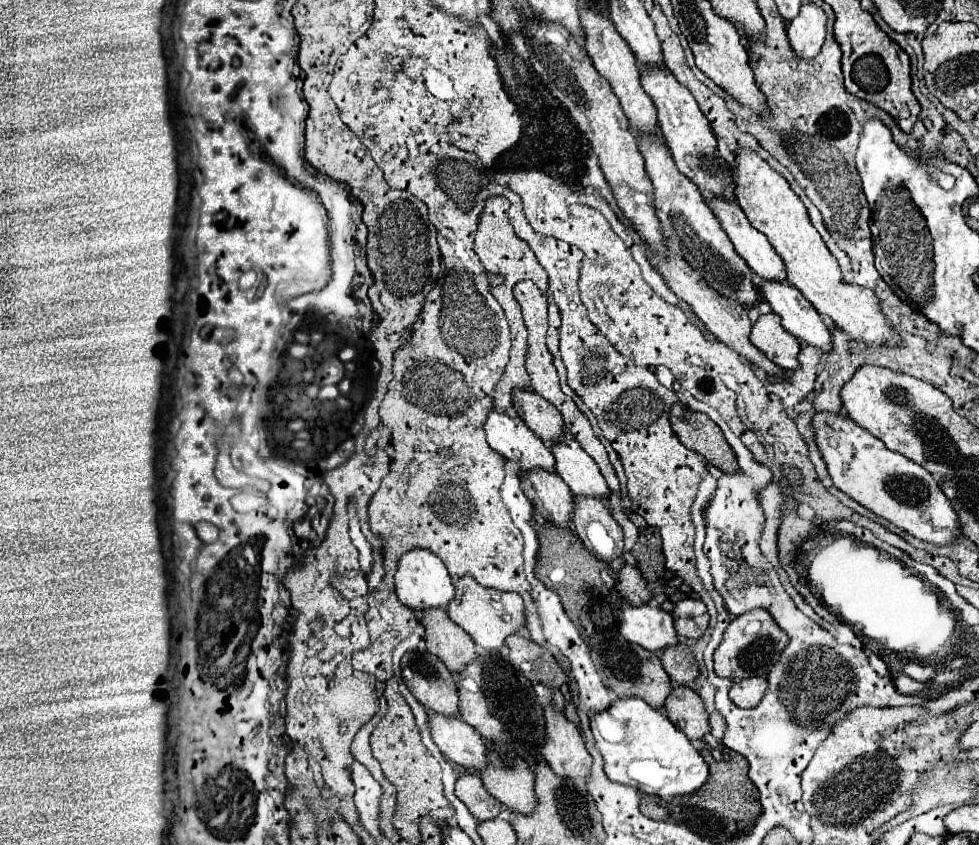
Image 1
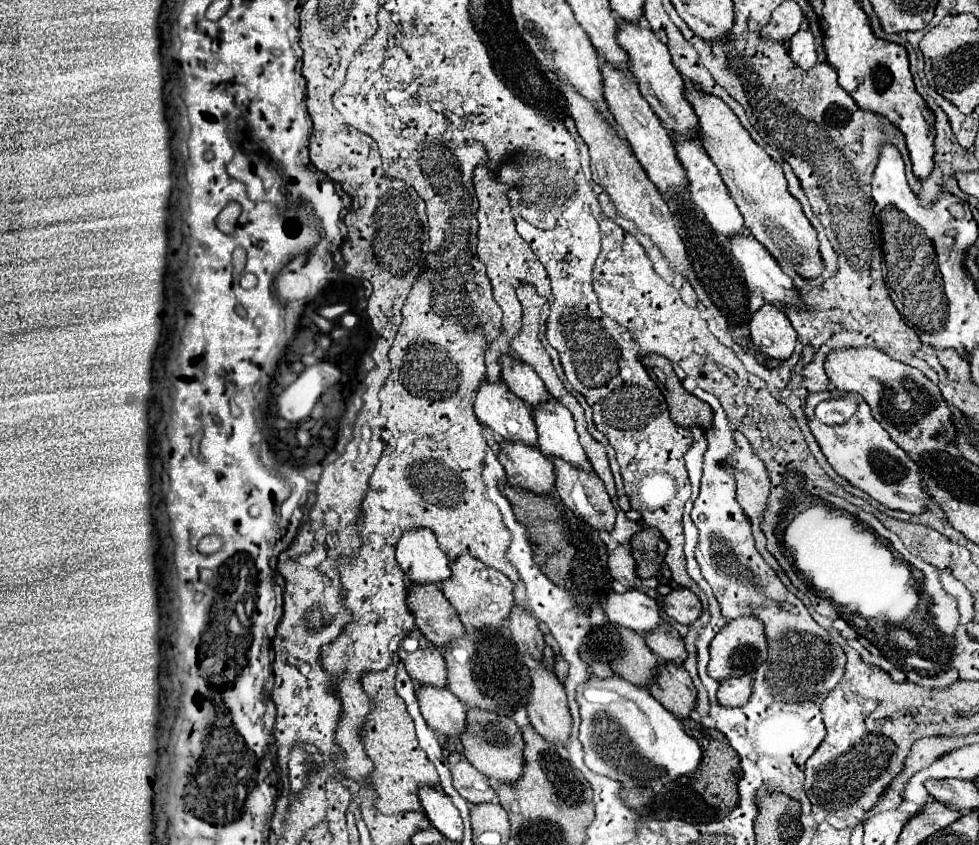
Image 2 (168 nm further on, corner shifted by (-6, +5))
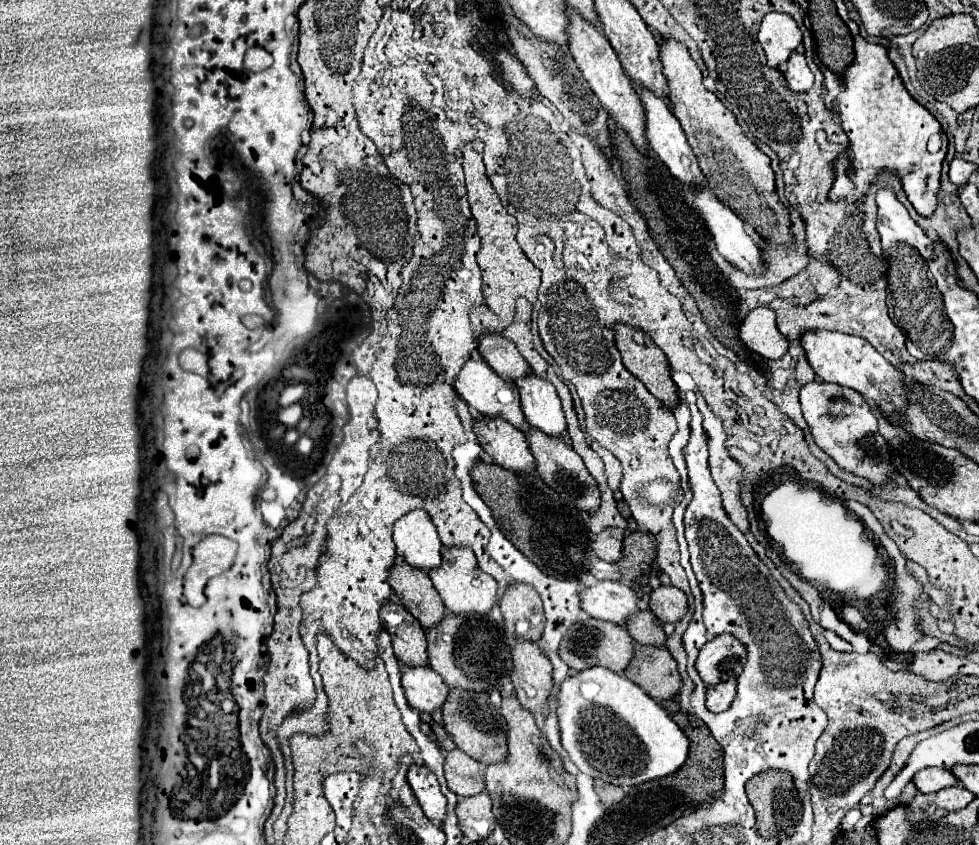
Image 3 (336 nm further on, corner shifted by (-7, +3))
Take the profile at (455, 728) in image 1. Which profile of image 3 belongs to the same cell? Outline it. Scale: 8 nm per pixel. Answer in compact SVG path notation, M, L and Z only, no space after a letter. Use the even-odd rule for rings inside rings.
M400 665L400 671L406 699L418 713L434 713L444 707L450 689L444 685L438 673L434 673L430 667L408 665Z

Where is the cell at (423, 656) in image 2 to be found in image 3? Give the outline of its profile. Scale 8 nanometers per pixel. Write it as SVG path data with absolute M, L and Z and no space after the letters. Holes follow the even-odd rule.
M396 601L388 603L380 611L384 629L392 637L392 647L400 663L406 665L428 665L426 633L418 621Z

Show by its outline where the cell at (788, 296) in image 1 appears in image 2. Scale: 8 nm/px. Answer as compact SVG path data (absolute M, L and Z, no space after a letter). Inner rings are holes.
M749 233L733 235L729 237L729 243L731 255L741 265L749 289L757 287L763 293L763 299L773 305L799 305L799 299L795 299L797 289L793 285L793 279L781 271L771 253L759 241L755 241L755 237L751 237Z

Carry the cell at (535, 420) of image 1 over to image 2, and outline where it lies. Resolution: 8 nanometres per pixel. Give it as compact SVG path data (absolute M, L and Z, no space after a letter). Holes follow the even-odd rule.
M501 355L499 363L501 363L501 379L529 407L535 407L535 403L549 397L543 381L533 371L533 367L529 367L523 361L517 361L517 359L509 357L509 355Z

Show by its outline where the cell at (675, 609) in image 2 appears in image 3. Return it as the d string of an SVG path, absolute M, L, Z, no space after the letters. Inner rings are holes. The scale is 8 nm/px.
M672 585L658 587L650 593L650 609L662 623L676 623L688 611L686 593Z

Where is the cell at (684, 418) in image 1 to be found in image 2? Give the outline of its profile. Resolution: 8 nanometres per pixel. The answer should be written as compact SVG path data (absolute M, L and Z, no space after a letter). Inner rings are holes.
M651 353L641 357L641 363L645 365L649 377L661 389L667 401L671 419L675 423L679 423L681 427L691 427L691 425L703 427L703 423L707 423L707 419L711 417L711 409L707 407L707 403L703 403L701 399L697 399L695 395L683 389L681 379L675 375L669 359L665 359L663 355Z

